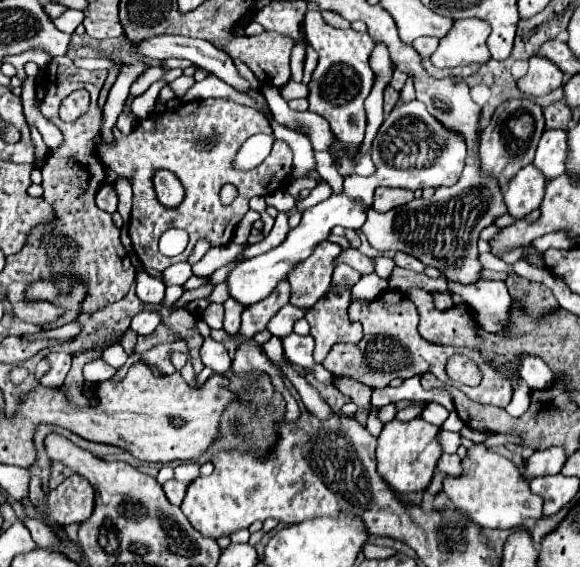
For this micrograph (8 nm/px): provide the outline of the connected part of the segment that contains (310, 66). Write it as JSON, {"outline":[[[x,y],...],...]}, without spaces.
{"outline":[[[309,48],[307,50],[307,58],[305,58],[305,76],[303,76],[303,82],[305,84],[311,80],[311,74],[313,74],[315,66],[317,66],[317,54],[315,54],[313,48]]]}

